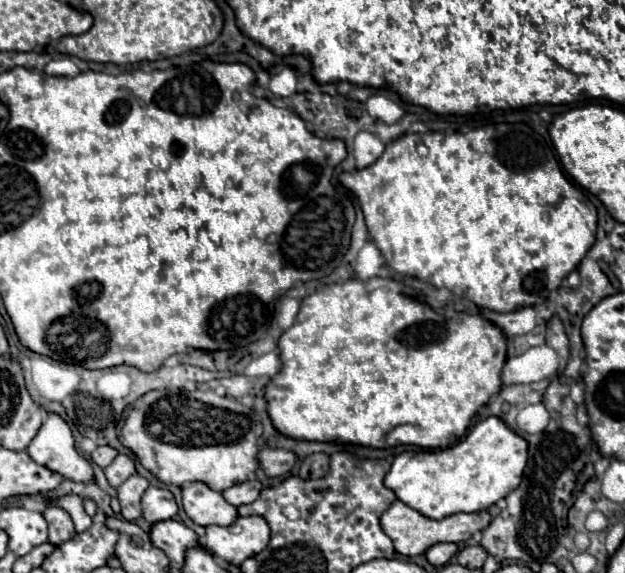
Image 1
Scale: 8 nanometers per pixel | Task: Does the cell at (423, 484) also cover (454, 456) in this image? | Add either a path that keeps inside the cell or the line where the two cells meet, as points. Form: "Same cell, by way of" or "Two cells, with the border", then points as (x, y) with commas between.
Same cell, by way of (461, 470)

